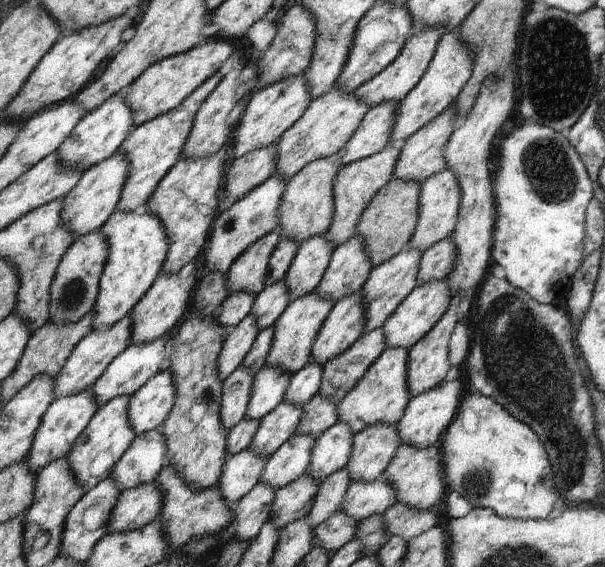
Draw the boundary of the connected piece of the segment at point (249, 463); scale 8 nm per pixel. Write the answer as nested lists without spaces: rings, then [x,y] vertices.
[[[250,448],[236,456],[227,457],[217,483],[220,484],[222,498],[227,500],[226,504],[235,505],[260,482],[266,461],[264,456],[256,456],[256,452],[250,452]]]

